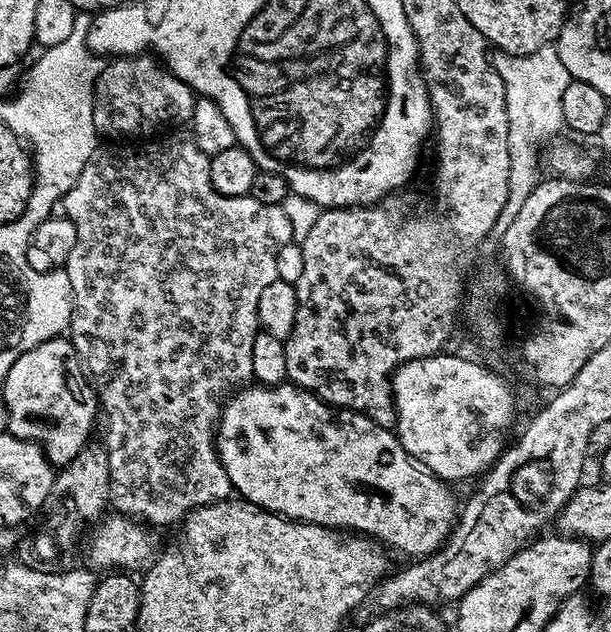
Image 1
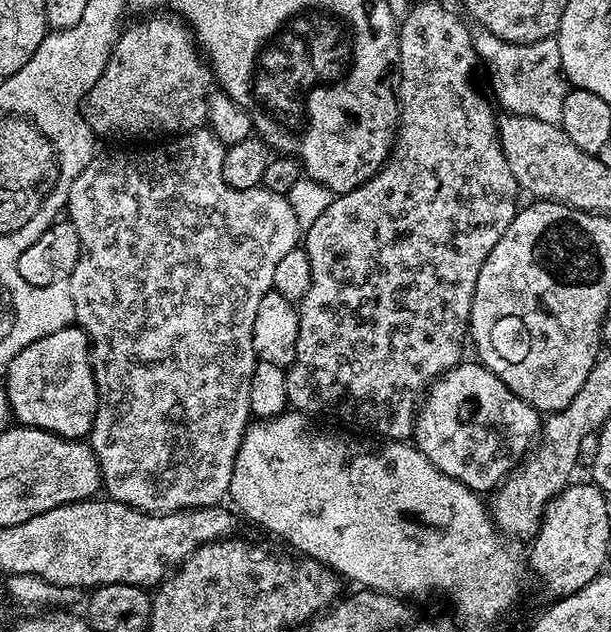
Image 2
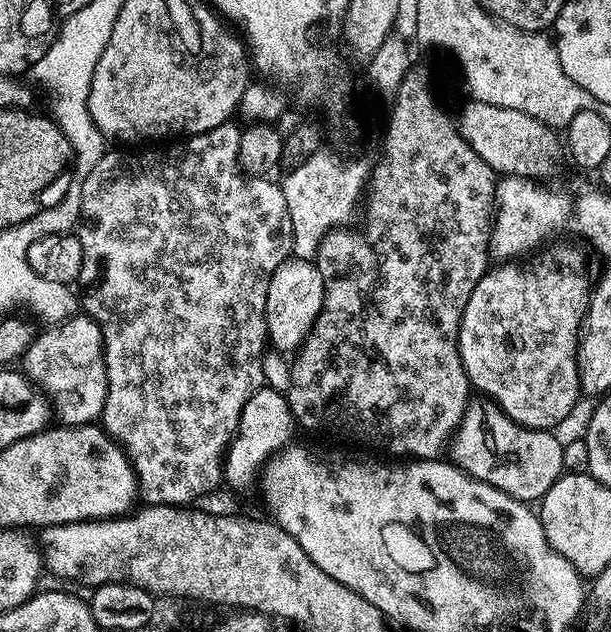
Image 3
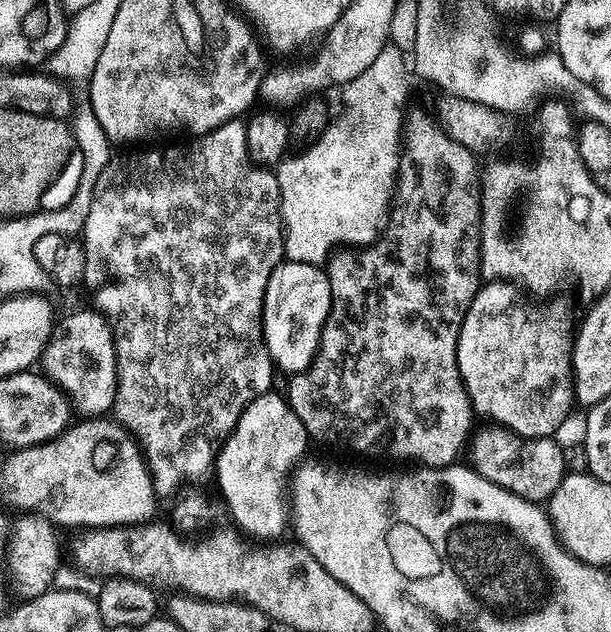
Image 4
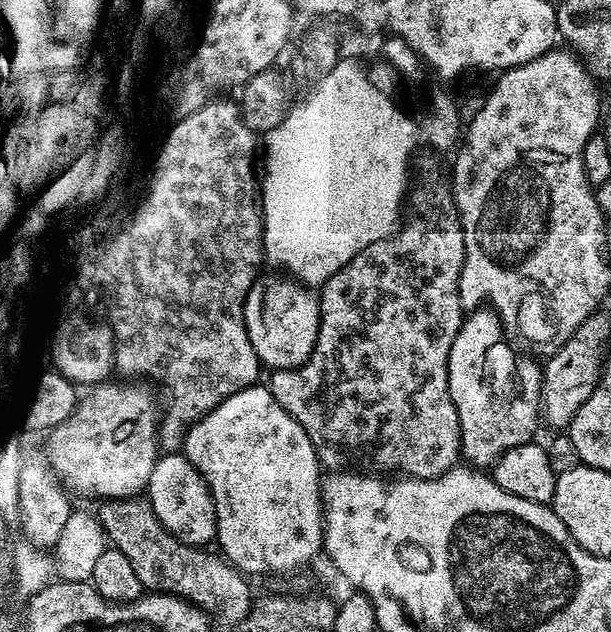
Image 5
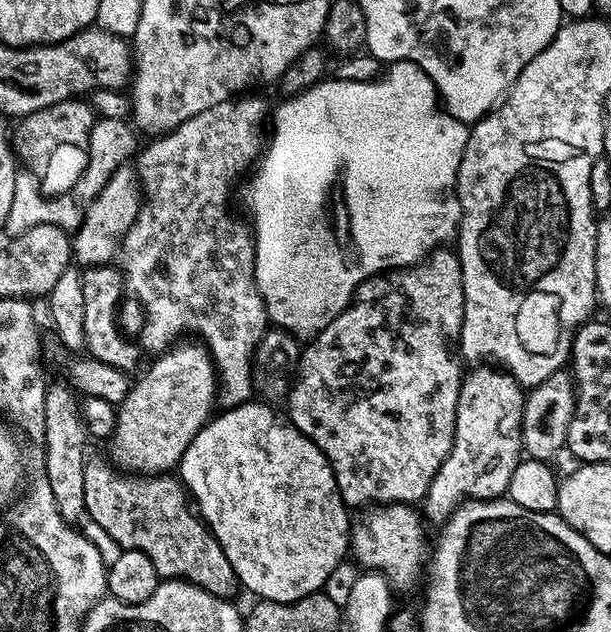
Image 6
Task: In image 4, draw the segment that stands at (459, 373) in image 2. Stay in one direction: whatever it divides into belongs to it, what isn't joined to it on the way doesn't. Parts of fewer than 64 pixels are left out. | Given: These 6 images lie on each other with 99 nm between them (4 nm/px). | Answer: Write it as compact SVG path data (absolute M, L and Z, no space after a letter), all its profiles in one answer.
M507 430L492 431L496 432L482 432L471 437L471 467L482 478L518 494L524 500L547 502L566 475L563 447L556 445L557 441L552 438L530 440Z

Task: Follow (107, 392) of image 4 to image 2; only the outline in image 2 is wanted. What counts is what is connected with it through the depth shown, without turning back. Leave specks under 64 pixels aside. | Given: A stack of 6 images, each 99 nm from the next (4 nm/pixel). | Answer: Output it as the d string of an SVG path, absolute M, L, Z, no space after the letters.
M69 326L54 334L46 334L46 338L30 342L30 346L23 348L9 362L6 375L12 414L23 427L41 428L44 432L53 432L55 436L62 436L66 440L79 440L91 433L96 417L96 379L92 373L92 349L83 328Z

